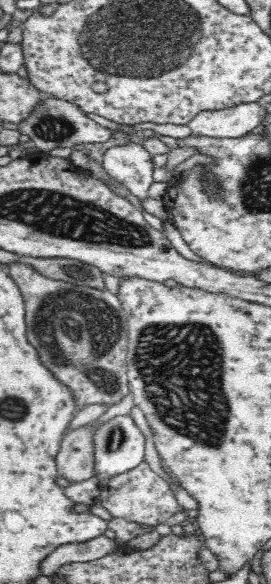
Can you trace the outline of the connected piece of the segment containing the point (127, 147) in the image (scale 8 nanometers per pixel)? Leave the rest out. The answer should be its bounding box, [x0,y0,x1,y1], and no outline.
[103,139,157,200]

